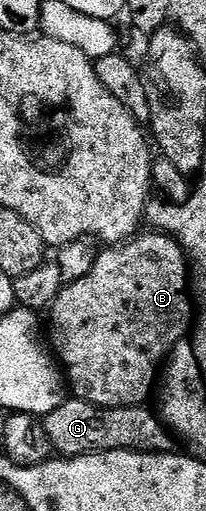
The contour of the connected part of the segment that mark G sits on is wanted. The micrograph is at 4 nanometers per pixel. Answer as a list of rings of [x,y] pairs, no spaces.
[[[74,398],[64,399],[57,410],[53,410],[48,416],[42,417],[45,426],[45,434],[49,434],[49,442],[52,449],[60,457],[92,456],[94,452],[154,452],[156,454],[171,454],[176,451],[176,437],[170,428],[163,423],[160,415],[150,412],[147,406],[130,408],[106,408],[94,405],[93,402],[85,402]]]

